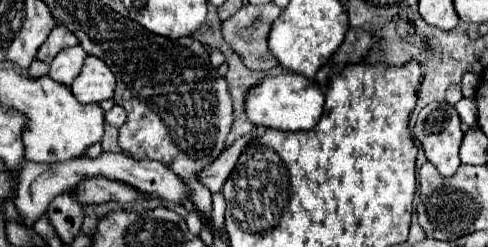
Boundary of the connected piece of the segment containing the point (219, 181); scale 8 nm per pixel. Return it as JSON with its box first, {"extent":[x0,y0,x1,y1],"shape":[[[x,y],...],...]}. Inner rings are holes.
{"extent":[200,135,254,193],"shape":[[[244,135],[244,137],[236,139],[230,147],[226,147],[226,149],[222,151],[222,155],[220,155],[208,169],[202,171],[200,181],[204,181],[204,185],[206,185],[212,193],[216,193],[216,191],[220,191],[220,189],[224,187],[228,175],[234,171],[234,165],[236,165],[236,161],[238,161],[240,153],[244,151],[244,147],[246,147],[252,139],[254,139],[254,135]]]}

